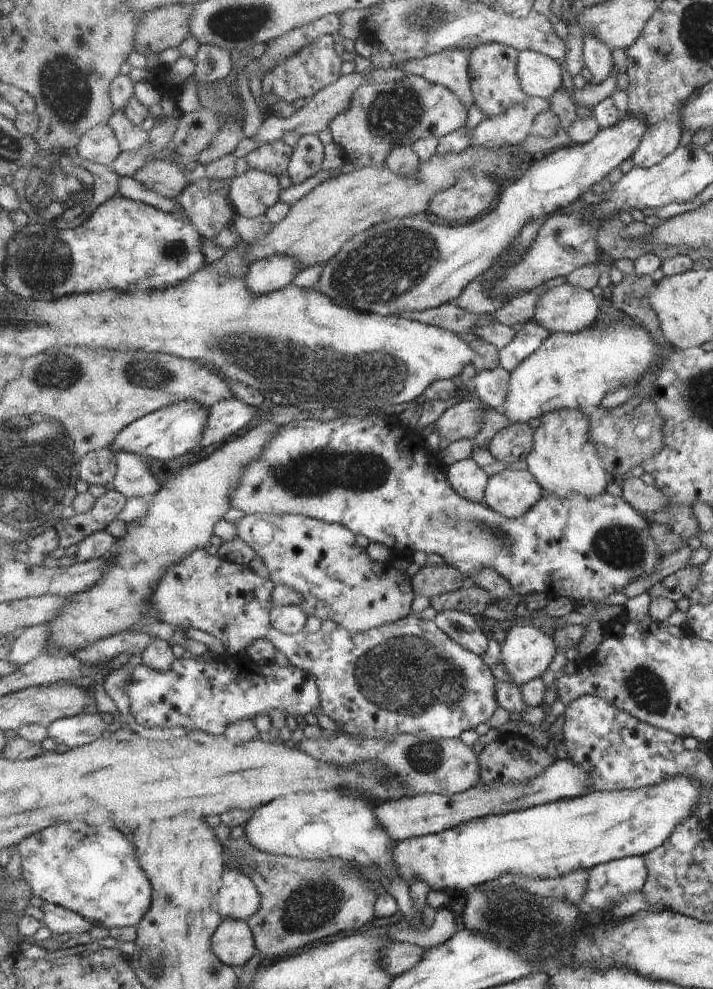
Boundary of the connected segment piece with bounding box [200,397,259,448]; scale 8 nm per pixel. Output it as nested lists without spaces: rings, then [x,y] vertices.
[[[232,397],[221,400],[209,410],[210,423],[205,428],[204,440],[200,446],[224,444],[227,438],[237,434],[244,426],[250,427],[255,422],[259,410],[255,406],[247,406],[241,400]]]

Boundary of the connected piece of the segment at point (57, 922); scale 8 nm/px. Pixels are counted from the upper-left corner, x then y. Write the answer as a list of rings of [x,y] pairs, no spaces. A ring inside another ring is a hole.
[[[45,901],[41,911],[44,915],[41,920],[43,926],[59,935],[65,933],[73,935],[78,935],[81,932],[87,933],[94,927],[92,922],[89,923],[83,916],[54,903]]]

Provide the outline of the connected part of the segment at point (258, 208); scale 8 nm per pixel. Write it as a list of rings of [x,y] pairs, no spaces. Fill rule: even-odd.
[[[250,168],[232,180],[229,190],[235,213],[255,219],[266,215],[281,200],[281,182],[277,175]]]

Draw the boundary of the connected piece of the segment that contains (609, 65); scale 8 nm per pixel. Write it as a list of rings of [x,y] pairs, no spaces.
[[[585,33],[584,62],[591,73],[591,85],[599,85],[608,80],[614,72],[613,54],[596,33]]]

